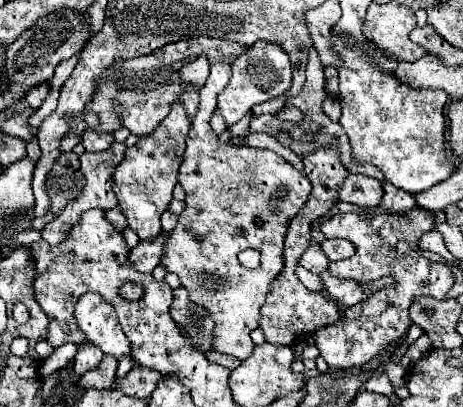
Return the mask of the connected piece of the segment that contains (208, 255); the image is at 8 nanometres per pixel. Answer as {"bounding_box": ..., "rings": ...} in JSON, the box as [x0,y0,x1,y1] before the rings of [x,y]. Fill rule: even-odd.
{"bounding_box":[161,60,311,360],"rings":[[[233,60],[213,64],[205,86],[199,90],[201,104],[187,136],[187,150],[177,178],[185,190],[185,210],[179,214],[177,226],[165,236],[161,266],[177,274],[189,290],[191,300],[215,316],[213,348],[245,360],[255,348],[249,334],[259,328],[265,296],[283,270],[285,222],[305,206],[311,182],[275,152],[221,142],[219,134],[211,130],[209,118],[217,106],[217,94],[229,82]],[[247,184],[259,184],[259,188],[247,188]],[[247,248],[261,252],[257,270],[249,270],[237,262],[237,254]],[[201,274],[219,276],[225,280],[225,288],[219,292],[203,290],[199,282]]]}

